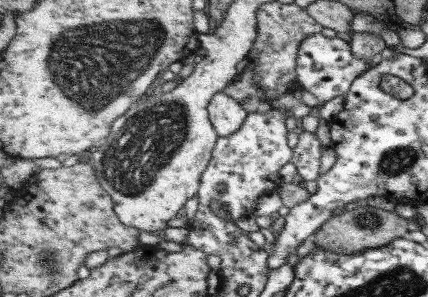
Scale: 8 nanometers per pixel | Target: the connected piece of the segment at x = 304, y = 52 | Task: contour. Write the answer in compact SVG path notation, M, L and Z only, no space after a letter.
M314 34L304 38L298 50L297 81L322 102L332 101L334 97L346 96L352 83L360 74L369 70L369 60L358 58L352 52L351 42L340 37L328 38L322 34Z

